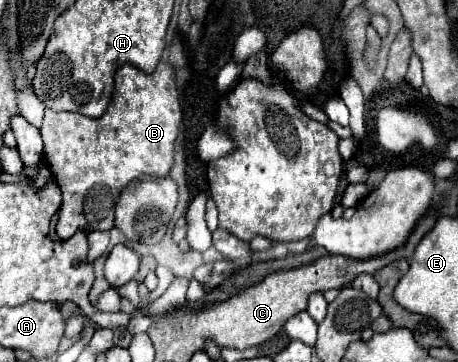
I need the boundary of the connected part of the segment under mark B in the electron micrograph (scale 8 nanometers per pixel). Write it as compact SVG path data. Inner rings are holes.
M161 62L153 74L145 74L131 64L123 64L115 74L113 102L99 118L47 108L39 128L43 138L41 162L51 170L51 176L63 196L57 236L67 240L77 230L111 230L115 200L119 200L121 190L131 180L143 174L169 174L179 126L179 94L173 70L165 62Z

